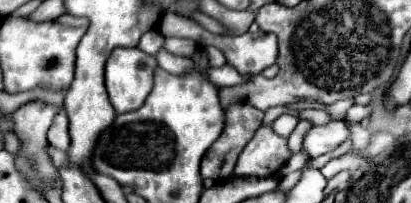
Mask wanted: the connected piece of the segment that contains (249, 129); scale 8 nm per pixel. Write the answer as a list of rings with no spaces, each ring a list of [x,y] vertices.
[[[247,103],[231,105],[225,113],[225,127],[221,137],[207,149],[201,161],[201,177],[211,177],[215,181],[231,177],[239,153],[253,139],[261,123],[263,111]]]

